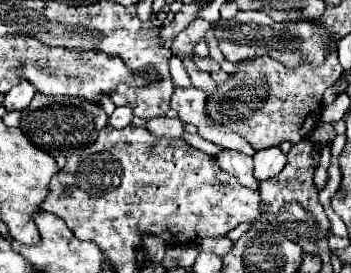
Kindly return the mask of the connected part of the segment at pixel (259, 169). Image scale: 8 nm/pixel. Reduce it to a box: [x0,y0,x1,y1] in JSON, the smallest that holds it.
[253,146,287,180]

